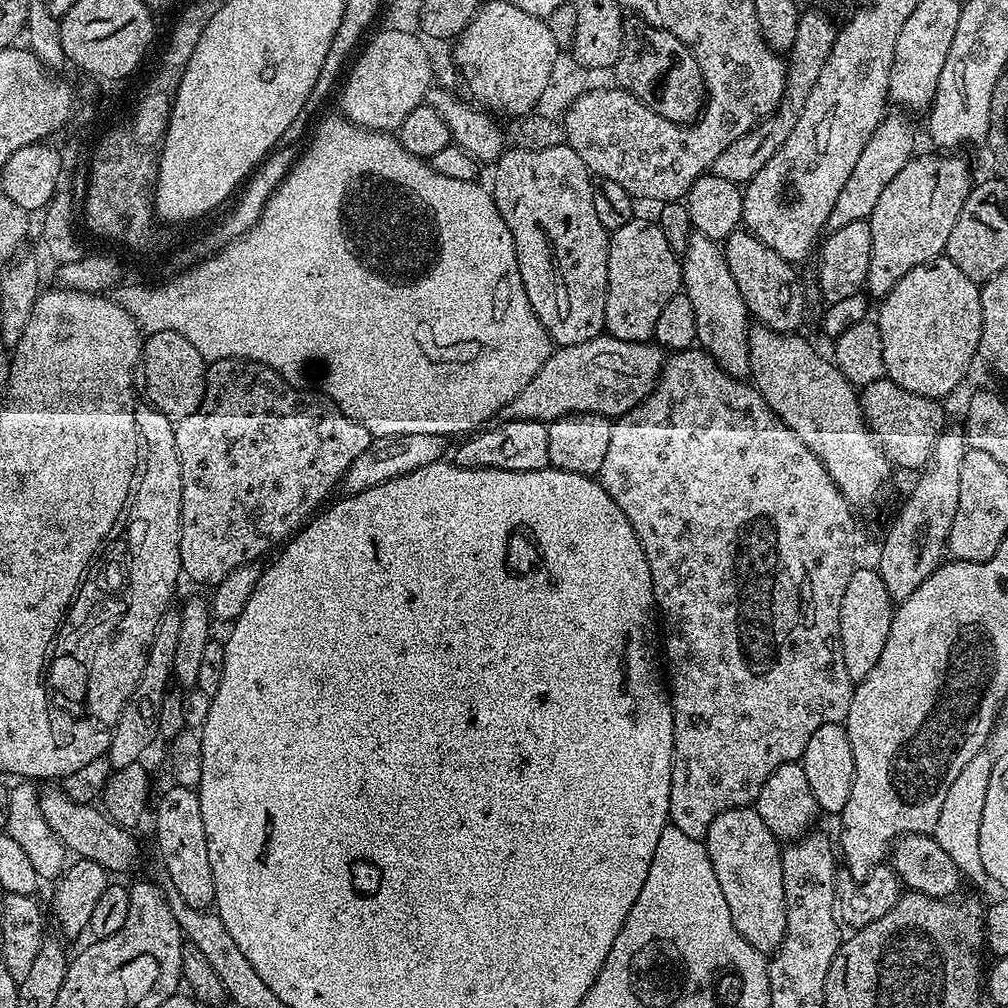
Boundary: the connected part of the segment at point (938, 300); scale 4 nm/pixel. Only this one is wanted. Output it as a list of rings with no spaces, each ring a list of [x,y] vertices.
[[[941,254],[930,262],[914,266],[914,270],[910,270],[910,274],[897,282],[894,290],[890,290],[879,304],[878,323],[887,379],[902,386],[902,390],[929,396],[931,400],[940,400],[950,395],[963,382],[972,359],[975,361],[980,351],[982,302],[977,281],[966,278],[966,274],[962,274],[962,270],[958,270],[958,266],[954,266],[947,255]]]

